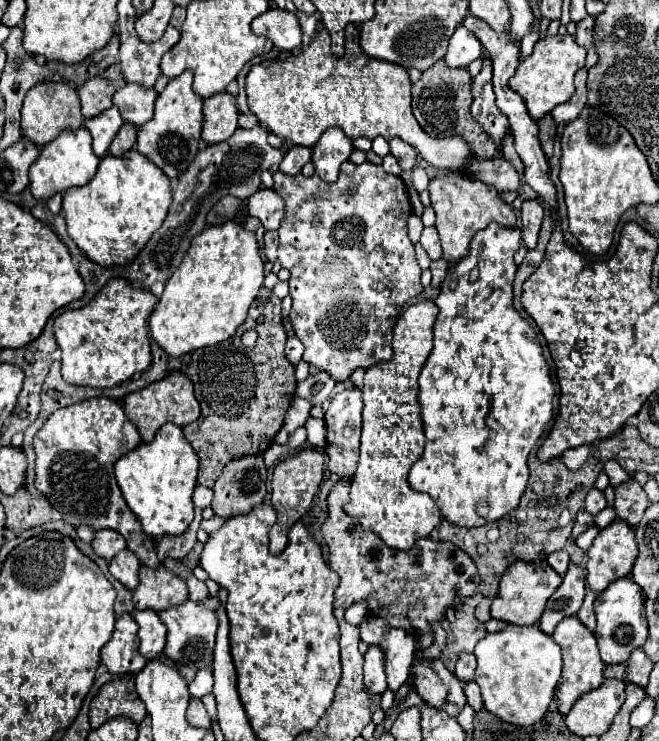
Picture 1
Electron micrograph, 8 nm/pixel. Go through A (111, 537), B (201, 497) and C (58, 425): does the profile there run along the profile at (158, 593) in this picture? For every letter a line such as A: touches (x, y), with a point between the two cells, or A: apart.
A: apart
B: apart
C: touches (151, 567)

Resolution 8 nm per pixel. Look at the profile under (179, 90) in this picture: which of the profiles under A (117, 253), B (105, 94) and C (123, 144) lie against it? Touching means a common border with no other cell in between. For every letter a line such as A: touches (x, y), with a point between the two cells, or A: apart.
A: touches (154, 163)
B: apart
C: touches (136, 137)

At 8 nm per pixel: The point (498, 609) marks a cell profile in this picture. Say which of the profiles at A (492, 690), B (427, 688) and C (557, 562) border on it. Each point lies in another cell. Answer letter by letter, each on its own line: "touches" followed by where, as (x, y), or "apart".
A: touches (523, 625)
B: apart
C: touches (552, 568)

